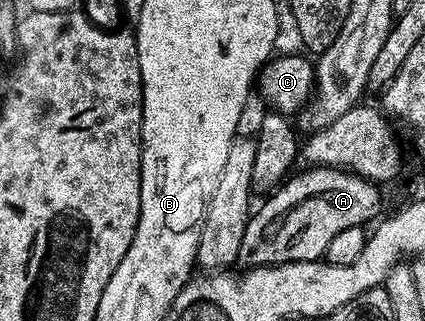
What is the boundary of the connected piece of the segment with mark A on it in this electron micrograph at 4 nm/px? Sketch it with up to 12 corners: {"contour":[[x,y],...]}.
{"contour":[[342,168],[289,175],[248,217],[245,269],[321,259],[381,215]]}

